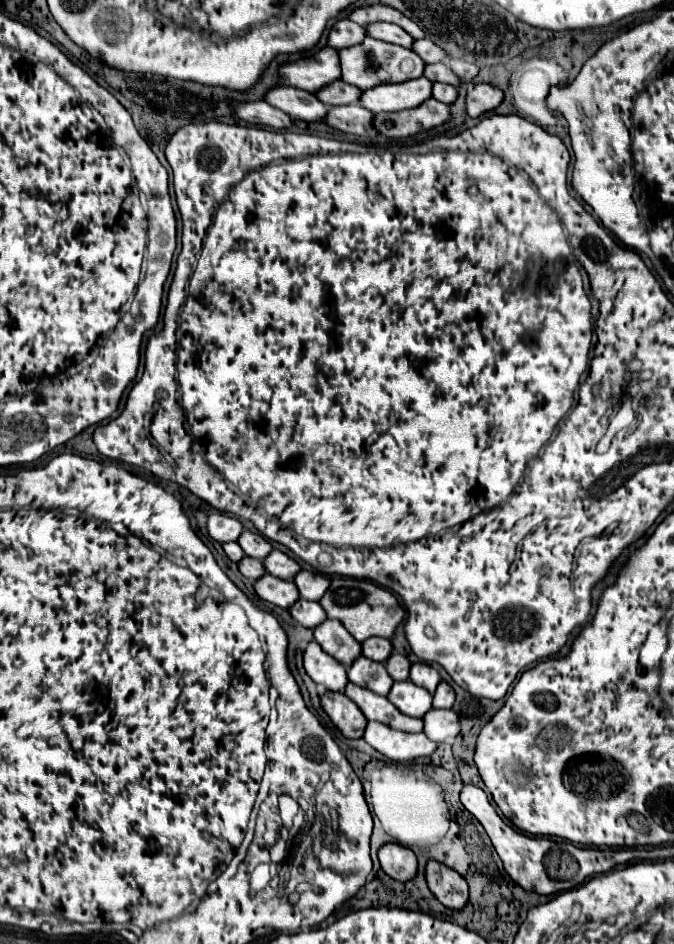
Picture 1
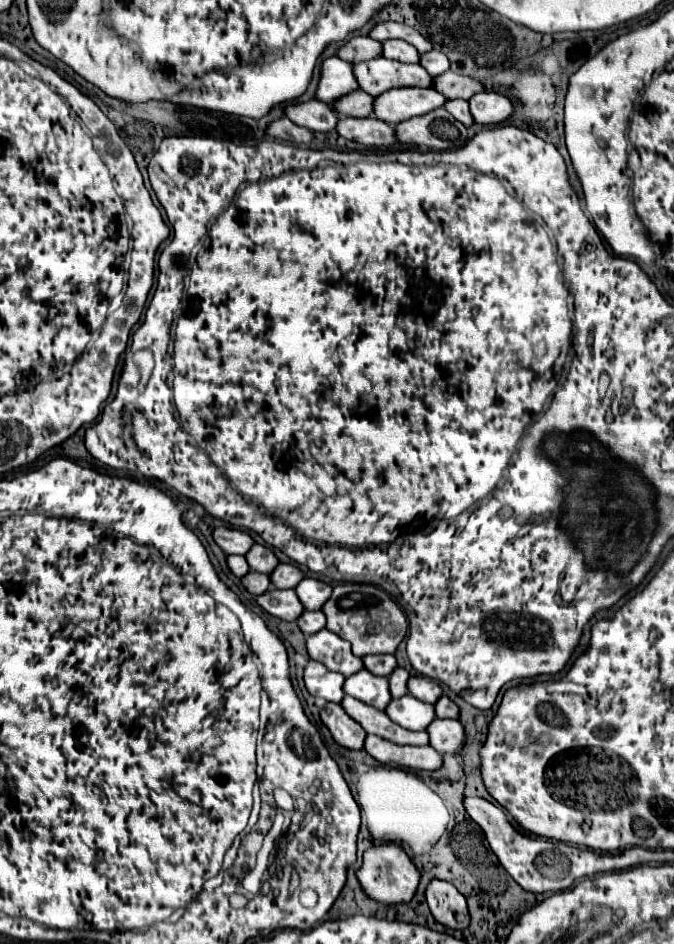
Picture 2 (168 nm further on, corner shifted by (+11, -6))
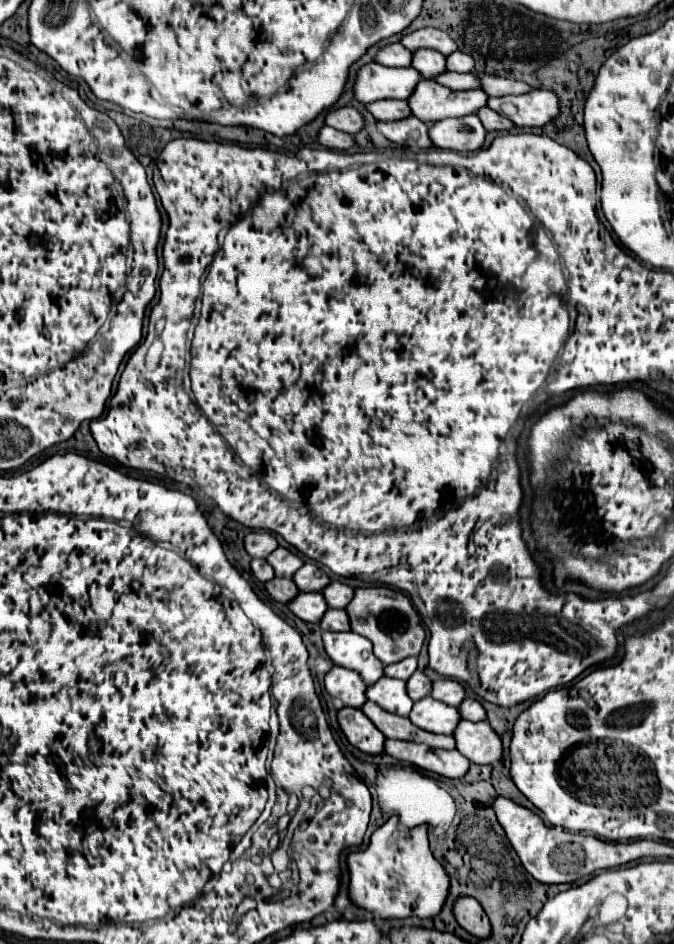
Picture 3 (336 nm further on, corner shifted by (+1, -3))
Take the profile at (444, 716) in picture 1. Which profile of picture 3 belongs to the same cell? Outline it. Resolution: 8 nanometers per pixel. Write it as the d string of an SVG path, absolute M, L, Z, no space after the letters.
M461 720L455 728L455 744L457 750L463 752L475 764L491 764L501 758L503 746L499 736L491 730L491 726L483 722Z

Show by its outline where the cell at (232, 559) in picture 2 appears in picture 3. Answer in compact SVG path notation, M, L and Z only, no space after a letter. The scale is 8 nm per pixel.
M261 558L251 560L251 570L253 570L255 578L261 580L261 582L267 582L267 580L271 580L271 578L275 576L275 574L273 574L273 568L271 568L265 560L261 560Z

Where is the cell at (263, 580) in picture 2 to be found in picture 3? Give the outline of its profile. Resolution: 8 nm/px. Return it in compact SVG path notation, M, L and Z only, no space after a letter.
M273 578L271 582L265 582L265 588L269 592L269 596L277 602L289 602L299 594L299 588L295 586L295 582L291 580L291 592L289 592L289 580L291 578Z

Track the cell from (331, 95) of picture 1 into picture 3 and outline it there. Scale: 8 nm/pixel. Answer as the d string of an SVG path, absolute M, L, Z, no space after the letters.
M379 100L373 104L367 104L367 110L377 118L377 120L401 120L411 114L409 106L405 100Z

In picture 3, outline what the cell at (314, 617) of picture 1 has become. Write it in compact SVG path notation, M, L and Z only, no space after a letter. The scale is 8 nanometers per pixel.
M327 610L319 622L321 630L333 630L333 632L347 632L349 630L349 618L345 610Z

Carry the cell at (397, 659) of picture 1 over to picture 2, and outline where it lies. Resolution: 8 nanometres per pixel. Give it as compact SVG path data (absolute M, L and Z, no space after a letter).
M397 667L395 673L391 673L389 677L389 687L391 687L391 695L395 699L407 695L407 681L409 681L409 673L403 667Z

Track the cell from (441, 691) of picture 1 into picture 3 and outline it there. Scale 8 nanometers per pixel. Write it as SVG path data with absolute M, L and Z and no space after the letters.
M465 698L465 700L461 702L461 706L459 706L459 712L461 712L461 718L471 720L471 722L481 722L481 720L485 720L485 710L483 710L483 706L481 706L477 700L473 700L473 698Z

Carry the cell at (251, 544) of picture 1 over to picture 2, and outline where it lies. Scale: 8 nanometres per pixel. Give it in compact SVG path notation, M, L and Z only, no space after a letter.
M259 543L253 545L253 549L245 555L245 559L249 561L253 571L259 571L265 575L271 575L275 571L275 567L279 565L279 559L275 557L275 553L269 547L259 545Z

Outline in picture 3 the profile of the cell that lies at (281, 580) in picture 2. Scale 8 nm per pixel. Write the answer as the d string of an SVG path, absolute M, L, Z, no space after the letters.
M303 564L295 576L293 582L297 584L297 588L301 592L321 592L323 586L329 584L329 576L319 568L319 576L317 576L317 564Z

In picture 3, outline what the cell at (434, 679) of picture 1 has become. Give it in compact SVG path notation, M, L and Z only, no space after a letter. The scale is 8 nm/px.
M439 678L433 682L433 692L431 696L439 702L445 702L449 706L459 706L461 700L465 698L465 690L459 682L449 680L449 678Z

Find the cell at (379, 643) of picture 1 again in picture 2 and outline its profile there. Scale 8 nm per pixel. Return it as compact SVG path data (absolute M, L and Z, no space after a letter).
M369 655L363 657L363 661L365 661L365 669L379 677L389 677L397 667L397 659L393 655Z

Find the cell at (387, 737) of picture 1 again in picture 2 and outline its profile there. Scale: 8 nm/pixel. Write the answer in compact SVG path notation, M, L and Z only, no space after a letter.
M367 735L365 751L373 755L379 763L397 765L405 769L425 769L435 771L443 765L441 753L437 753L431 745L413 747L413 745L395 745L377 735Z

